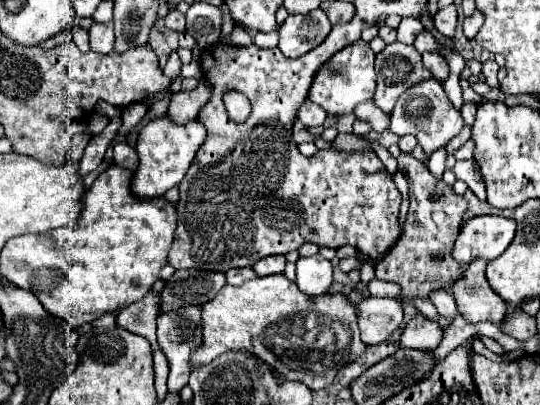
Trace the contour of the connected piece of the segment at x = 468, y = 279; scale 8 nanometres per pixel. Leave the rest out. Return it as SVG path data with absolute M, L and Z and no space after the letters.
M474 259L474 263L468 265L464 275L450 287L450 291L456 301L458 313L468 323L490 321L498 325L506 317L506 303L502 303L502 299L498 299L498 295L490 291L484 269L486 261Z

